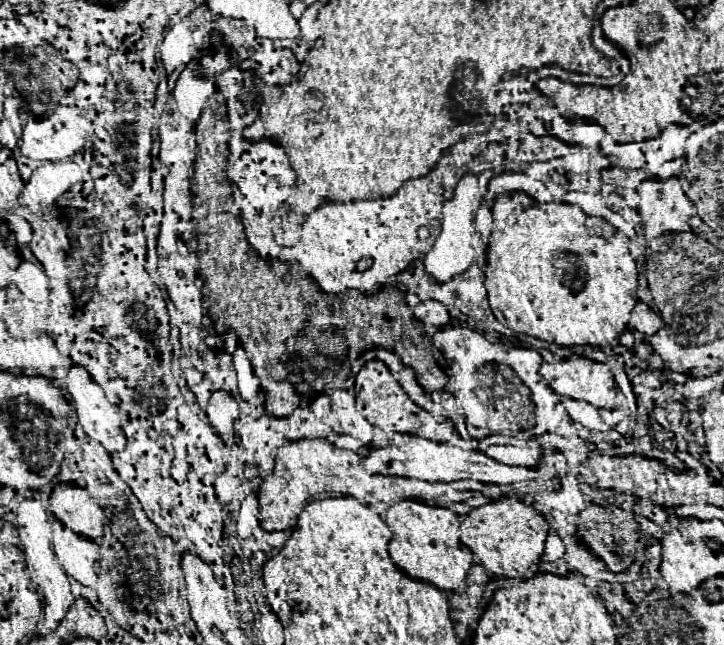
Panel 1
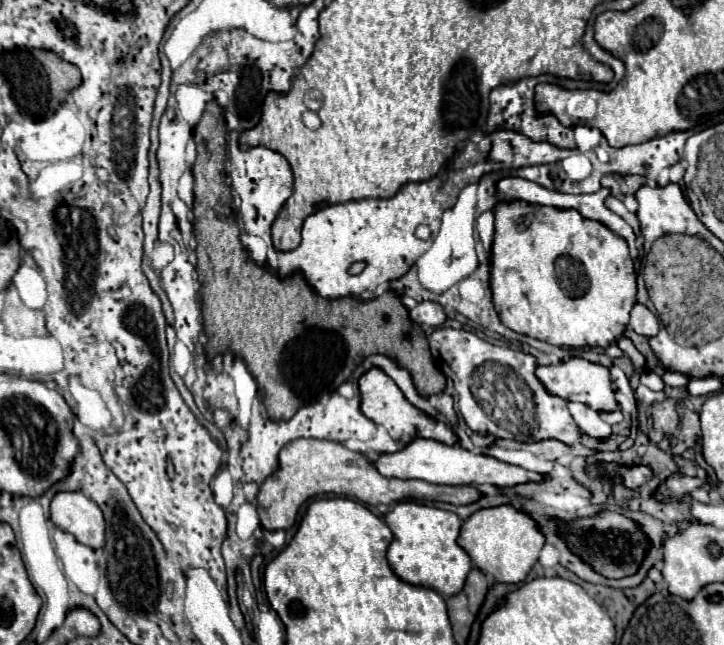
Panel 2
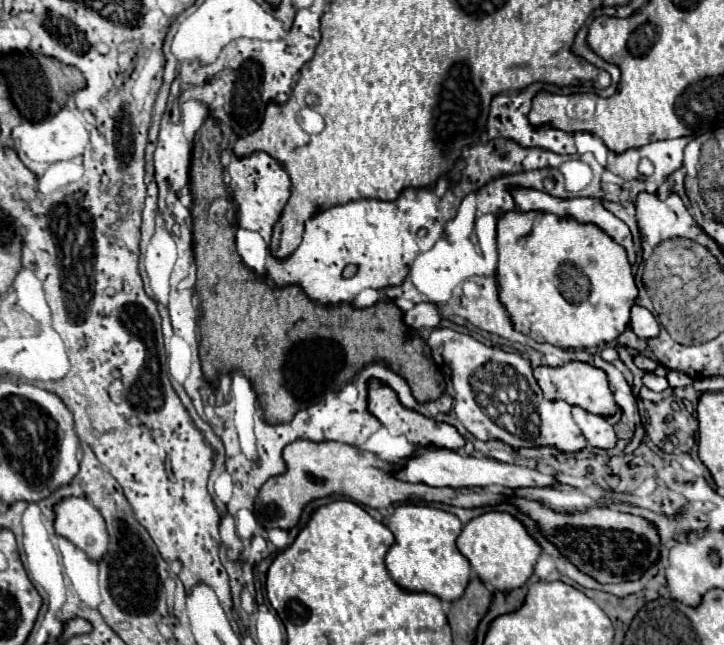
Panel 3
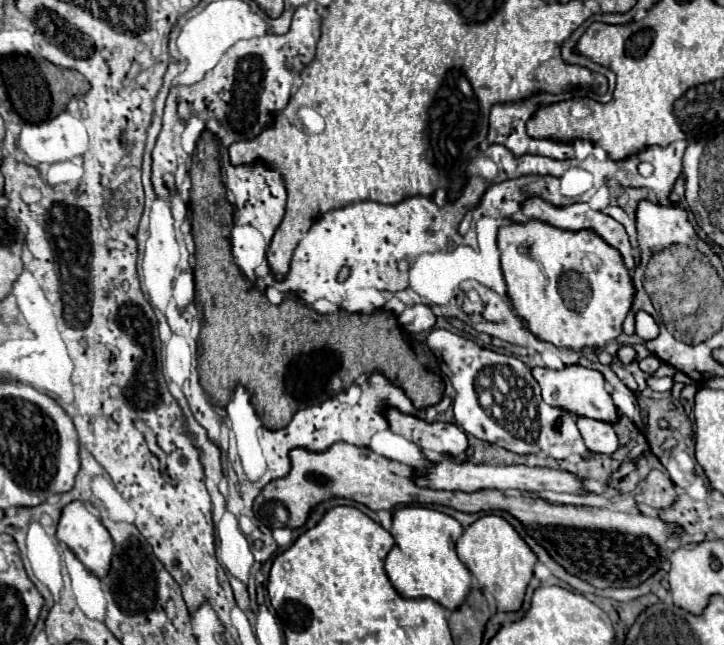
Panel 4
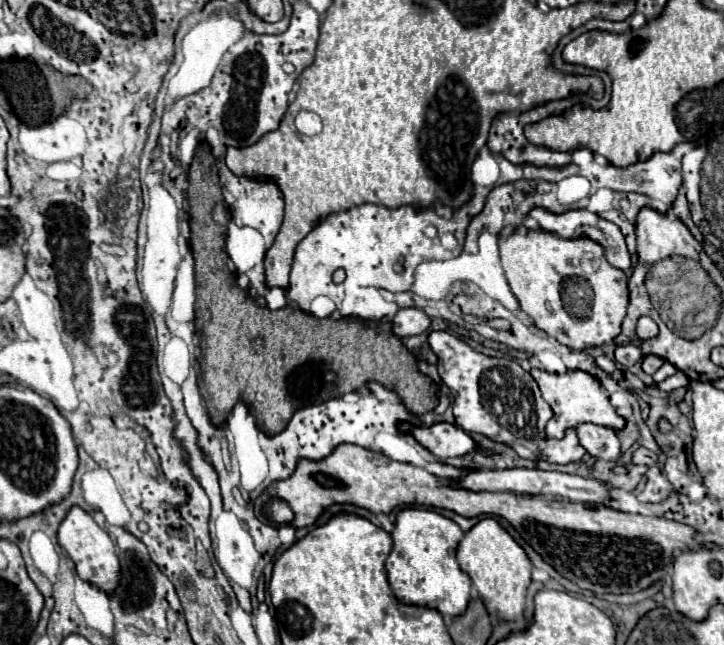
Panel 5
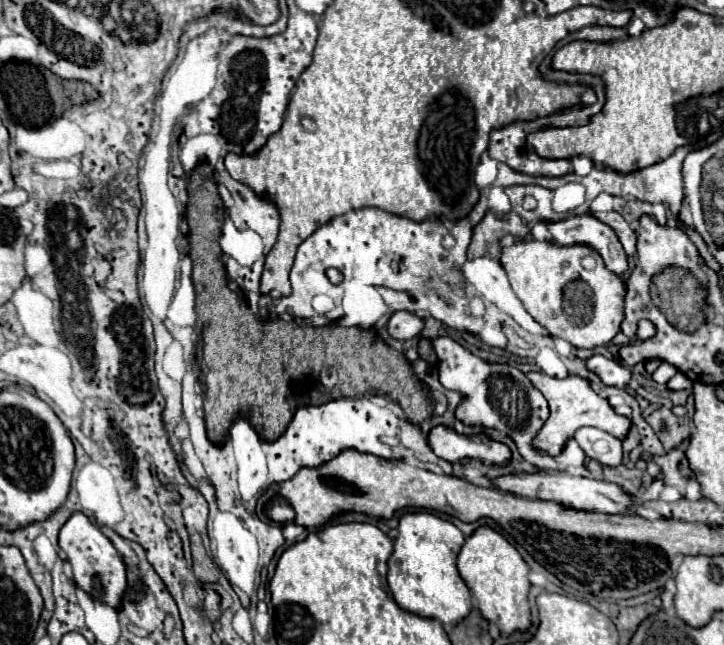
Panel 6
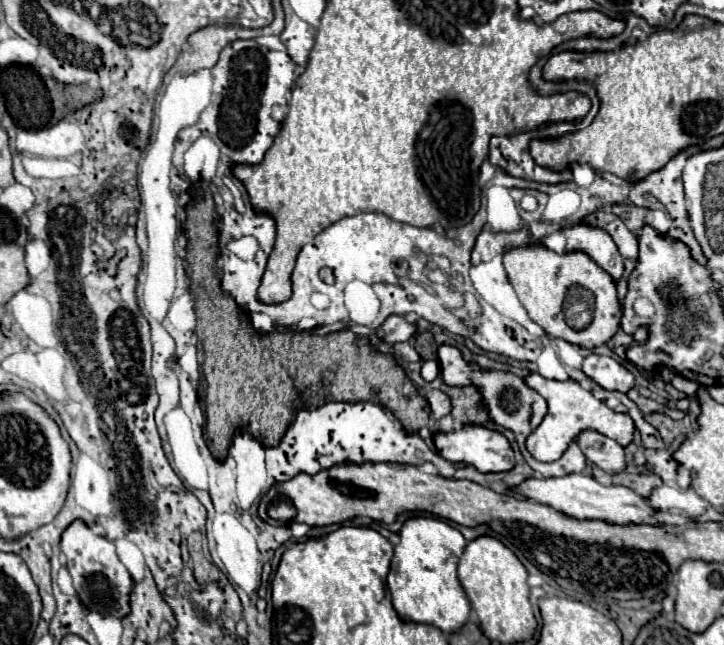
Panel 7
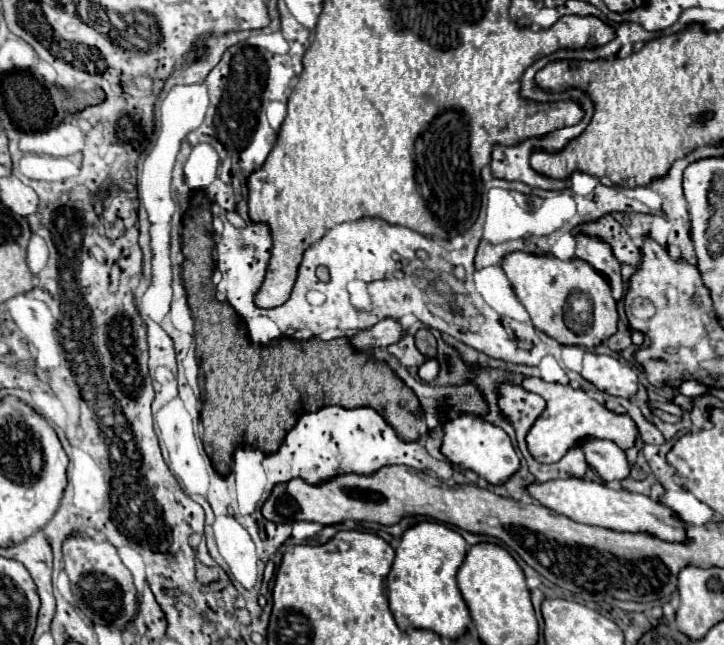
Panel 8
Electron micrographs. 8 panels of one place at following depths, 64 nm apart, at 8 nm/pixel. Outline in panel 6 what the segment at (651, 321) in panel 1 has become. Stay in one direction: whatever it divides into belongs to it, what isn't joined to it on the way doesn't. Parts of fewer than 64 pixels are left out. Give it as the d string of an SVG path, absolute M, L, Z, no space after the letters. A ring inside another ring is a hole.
M642 318L642 320L638 322L638 332L636 332L636 338L638 338L638 340L648 340L648 338L652 338L654 334L656 334L654 324L652 324L650 320Z

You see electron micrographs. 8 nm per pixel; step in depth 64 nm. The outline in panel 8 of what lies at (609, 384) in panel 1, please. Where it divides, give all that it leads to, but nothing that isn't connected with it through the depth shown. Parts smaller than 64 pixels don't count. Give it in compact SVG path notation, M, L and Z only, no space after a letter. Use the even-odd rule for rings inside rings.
M524 378L522 386L534 394L540 394L546 400L546 410L540 414L536 424L526 436L526 444L530 454L544 464L558 462L572 446L580 446L584 438L596 436L616 442L622 450L628 450L634 446L636 440L636 424L628 414L616 414L610 412L606 406L590 398L584 390L572 388L570 384L548 384L542 378Z

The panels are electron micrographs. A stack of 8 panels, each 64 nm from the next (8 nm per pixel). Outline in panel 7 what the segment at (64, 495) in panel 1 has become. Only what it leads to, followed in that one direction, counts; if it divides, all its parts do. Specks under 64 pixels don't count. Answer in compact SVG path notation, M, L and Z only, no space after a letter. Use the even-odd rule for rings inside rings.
M74 520L62 534L60 550L66 554L66 566L74 580L76 594L88 608L108 612L116 618L122 618L130 612L128 596L132 590L132 578L126 566L116 556L116 548L110 540L94 534L84 520Z

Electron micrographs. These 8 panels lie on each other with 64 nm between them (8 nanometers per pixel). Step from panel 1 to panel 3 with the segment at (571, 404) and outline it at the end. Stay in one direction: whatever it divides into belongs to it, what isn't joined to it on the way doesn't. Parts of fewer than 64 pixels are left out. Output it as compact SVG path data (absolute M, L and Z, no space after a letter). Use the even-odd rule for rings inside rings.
M572 406L572 416L582 430L584 438L596 446L596 448L612 448L616 444L616 434L614 428L602 418L602 416L592 416L592 412L584 412L584 408Z

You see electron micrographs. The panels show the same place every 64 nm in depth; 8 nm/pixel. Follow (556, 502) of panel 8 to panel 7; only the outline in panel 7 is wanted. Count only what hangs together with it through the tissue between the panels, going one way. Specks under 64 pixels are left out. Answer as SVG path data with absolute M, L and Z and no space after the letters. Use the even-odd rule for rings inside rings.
M568 474L568 476L560 476L560 478L526 478L524 482L520 482L518 486L512 488L514 492L536 500L540 504L548 504L568 516L580 518L580 520L606 520L612 524L658 524L654 518L650 518L650 514L654 512L654 508L650 508L642 496L638 496L636 492L632 492L630 488L624 486L604 486L600 482L596 482L592 476L584 476L584 474Z

